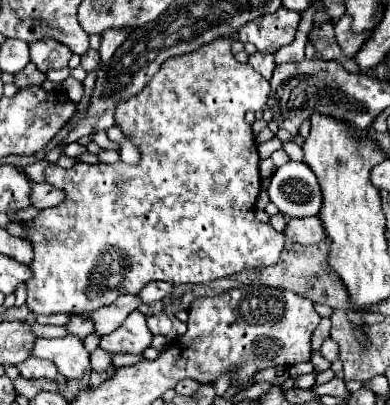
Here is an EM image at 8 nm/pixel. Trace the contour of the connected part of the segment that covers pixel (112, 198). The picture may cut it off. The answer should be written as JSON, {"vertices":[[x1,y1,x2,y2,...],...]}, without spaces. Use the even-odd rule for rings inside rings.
{"vertices":[[215,39,213,43,205,44,195,53,187,53,187,57,173,57,163,65,163,69,151,79,147,89,139,93,137,97,131,97,131,101,121,101,117,109,117,125,123,133,131,137,131,141,141,149,141,163,139,165,127,165,123,161,117,161,113,165,97,163,77,163,73,169,63,169,59,165,51,165,45,169,47,183,51,183,57,189,63,189,67,199,51,209,45,209,39,213,37,219,29,221,29,241,33,243,35,249,35,259,31,263,33,269,33,281,27,281,27,307,33,313,41,315,55,315,55,313,69,313,69,315,83,315,91,313,99,307,111,305,119,295,125,293,139,293,143,285,151,281,167,281,173,285,183,285,183,283,209,283,221,277,235,275,243,269,251,267,267,267,275,265,279,261,279,253,285,243,285,235,277,233,269,223,261,223,255,219,255,201,261,191,261,177,259,177,259,153,257,153,257,143,251,131,251,125,245,121,247,111,261,111,263,105,269,101,269,81,259,77,249,65,243,65,235,61,231,53,231,39]]}

